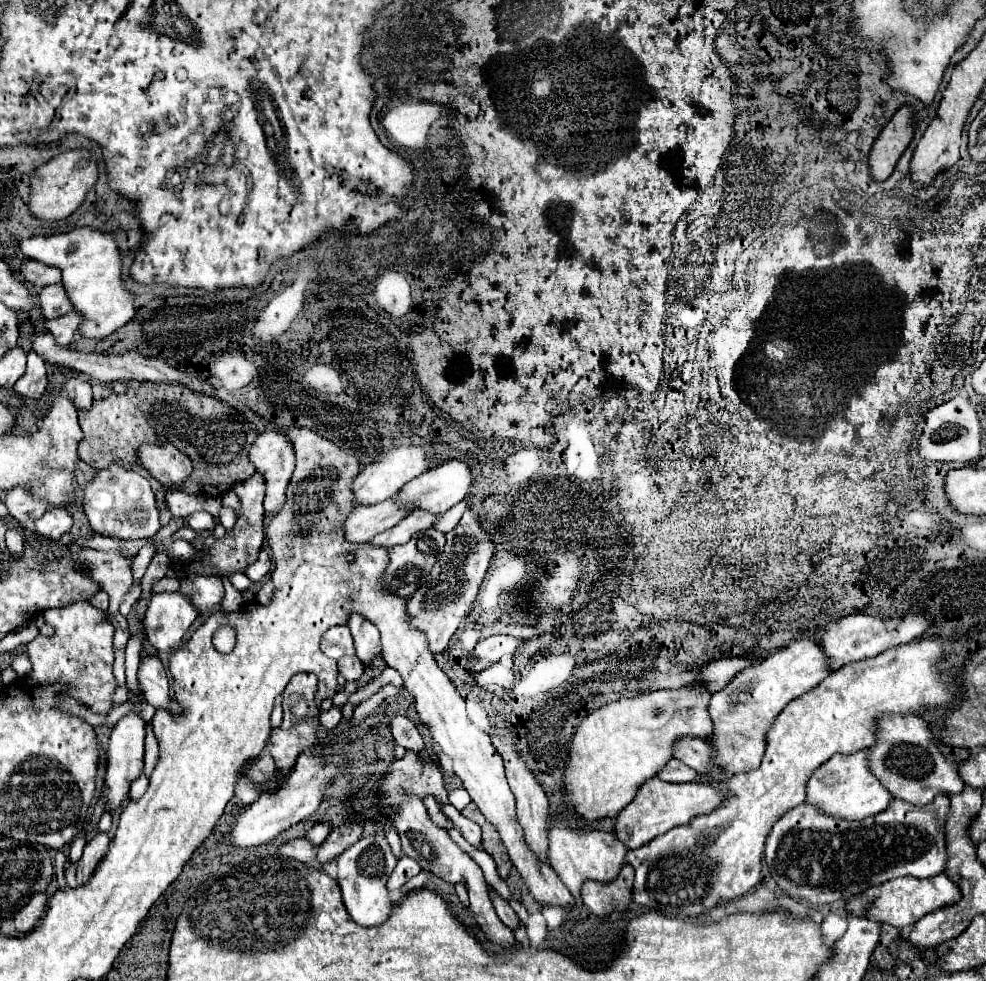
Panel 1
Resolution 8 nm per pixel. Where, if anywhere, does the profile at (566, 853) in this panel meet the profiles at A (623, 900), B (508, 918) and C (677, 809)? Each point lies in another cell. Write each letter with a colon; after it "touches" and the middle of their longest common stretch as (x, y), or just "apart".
A: touches (599, 882)
B: apart
C: touches (620, 840)

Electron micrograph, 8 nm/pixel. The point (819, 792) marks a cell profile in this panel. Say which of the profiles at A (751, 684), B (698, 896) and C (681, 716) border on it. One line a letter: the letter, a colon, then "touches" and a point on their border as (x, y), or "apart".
A: apart
B: touches (823, 763)
C: apart

